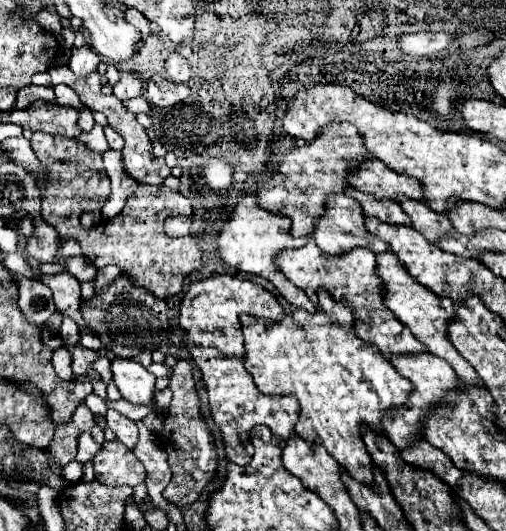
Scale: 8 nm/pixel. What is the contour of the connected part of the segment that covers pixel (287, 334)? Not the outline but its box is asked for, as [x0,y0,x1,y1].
[242,291,414,485]

